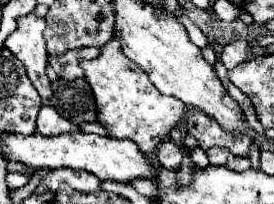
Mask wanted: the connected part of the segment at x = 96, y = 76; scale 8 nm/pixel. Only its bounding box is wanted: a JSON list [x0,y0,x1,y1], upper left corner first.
[81,37,187,153]

